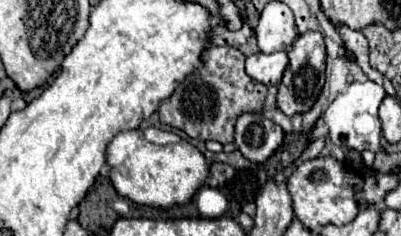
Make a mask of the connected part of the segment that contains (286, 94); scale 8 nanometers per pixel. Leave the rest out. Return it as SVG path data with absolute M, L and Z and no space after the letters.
M307 31L303 35L299 35L297 41L293 43L293 47L289 49L287 57L289 57L289 65L287 65L283 81L279 85L277 107L285 115L295 115L295 113L309 111L311 105L317 101L321 89L323 89L323 81L325 81L325 43L323 43L323 35L319 31Z

